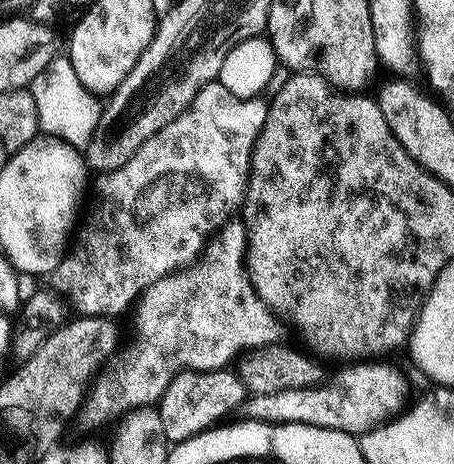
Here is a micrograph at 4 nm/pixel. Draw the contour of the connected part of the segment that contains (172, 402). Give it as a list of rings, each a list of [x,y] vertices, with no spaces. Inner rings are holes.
[[[189,368],[173,374],[166,392],[158,401],[158,413],[164,421],[164,434],[169,443],[183,444],[188,438],[200,435],[221,421],[220,418],[235,402],[240,402],[246,395],[244,381],[232,368],[197,370]]]

